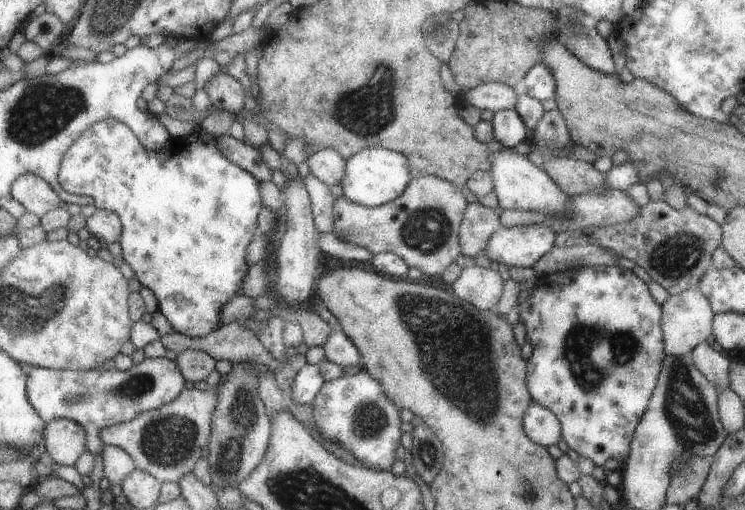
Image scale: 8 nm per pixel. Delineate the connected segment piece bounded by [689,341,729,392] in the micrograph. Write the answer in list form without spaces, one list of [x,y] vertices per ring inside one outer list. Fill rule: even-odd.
[[[707,342],[697,344],[690,352],[694,366],[717,388],[729,387],[729,357],[724,357]]]

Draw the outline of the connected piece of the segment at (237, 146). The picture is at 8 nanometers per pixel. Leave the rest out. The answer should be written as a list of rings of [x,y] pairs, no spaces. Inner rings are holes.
[[[226,133],[219,138],[222,152],[238,166],[254,173],[258,180],[270,180],[272,172],[262,159],[260,150],[248,144],[245,140],[238,140]]]

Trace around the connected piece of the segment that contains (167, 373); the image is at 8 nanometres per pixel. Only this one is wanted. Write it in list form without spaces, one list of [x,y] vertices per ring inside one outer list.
[[[146,356],[142,362],[134,363],[125,371],[105,370],[102,367],[91,371],[34,367],[29,374],[29,399],[48,424],[56,419],[72,419],[83,424],[88,434],[88,450],[95,455],[103,455],[109,446],[104,439],[106,430],[129,423],[143,412],[164,407],[165,404],[176,400],[185,390],[186,380],[185,373],[182,372],[177,361],[167,357],[150,358]]]

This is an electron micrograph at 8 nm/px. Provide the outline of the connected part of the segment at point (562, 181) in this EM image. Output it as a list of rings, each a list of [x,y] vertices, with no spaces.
[[[556,155],[544,160],[541,168],[570,197],[604,187],[606,174],[596,170],[592,163],[577,159],[574,155]]]

